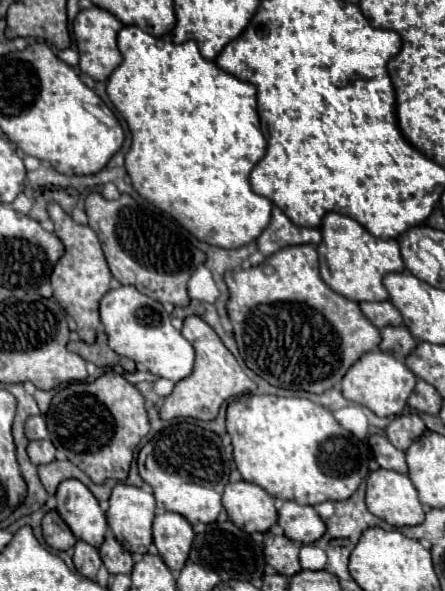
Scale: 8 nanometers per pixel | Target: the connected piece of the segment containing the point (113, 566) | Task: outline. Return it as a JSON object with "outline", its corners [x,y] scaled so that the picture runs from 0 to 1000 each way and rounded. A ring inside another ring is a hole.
{"outline":[[[243,905],[238,915],[229,919],[225,942],[229,942],[229,953],[238,956],[238,963],[252,973],[265,973],[265,970],[283,970],[288,973],[297,966],[297,959],[301,959],[297,939],[252,905]]]}

